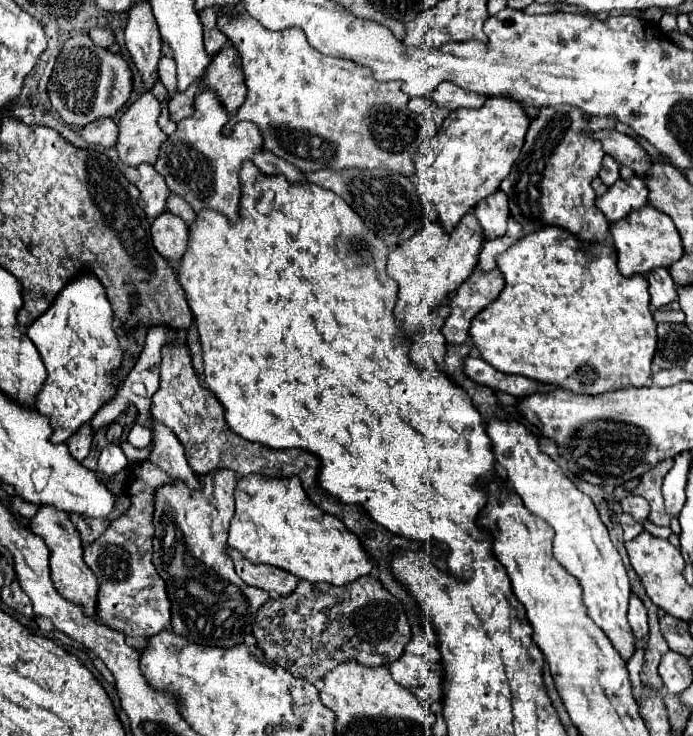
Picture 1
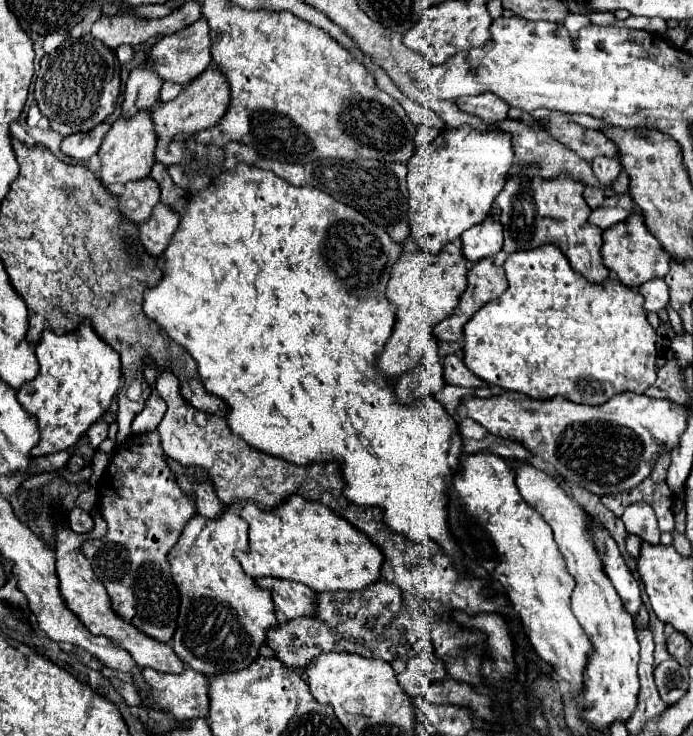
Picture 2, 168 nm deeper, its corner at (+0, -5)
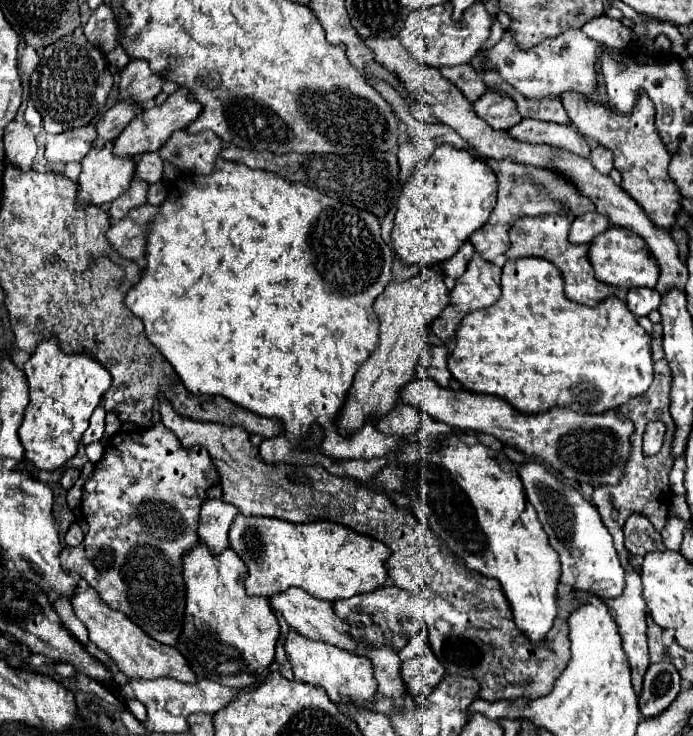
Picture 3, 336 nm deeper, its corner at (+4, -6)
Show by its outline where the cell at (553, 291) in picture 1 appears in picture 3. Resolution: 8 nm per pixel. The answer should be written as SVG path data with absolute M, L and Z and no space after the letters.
M535 258L507 260L501 290L501 298L493 306L467 314L455 334L455 350L449 356L447 368L469 392L499 396L523 414L541 414L553 406L571 408L577 414L603 414L651 386L651 338L619 298L607 298L595 308L579 306L565 298L563 276L559 276L557 268L547 260Z

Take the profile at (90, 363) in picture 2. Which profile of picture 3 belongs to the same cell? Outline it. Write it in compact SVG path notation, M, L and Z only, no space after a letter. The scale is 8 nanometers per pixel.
M55 338L41 342L23 366L29 382L29 404L19 428L25 460L37 470L57 470L77 454L83 432L89 426L93 408L101 402L111 386L111 374L87 354L65 354L57 348Z

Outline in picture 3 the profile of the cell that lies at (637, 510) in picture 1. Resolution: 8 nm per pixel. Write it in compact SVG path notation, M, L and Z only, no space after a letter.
M629 516L625 524L625 548L633 556L645 556L647 552L665 552L661 534L643 516Z

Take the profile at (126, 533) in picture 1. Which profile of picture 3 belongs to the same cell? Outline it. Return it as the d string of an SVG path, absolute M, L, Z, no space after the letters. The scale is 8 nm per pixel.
M161 422L151 428L117 432L105 444L103 458L93 466L89 480L83 484L81 512L89 524L85 540L75 548L61 552L63 570L87 580L113 610L125 612L131 622L143 628L157 642L175 646L183 630L185 616L185 582L183 556L199 544L197 524L199 510L207 500L207 490L219 484L217 468L203 446L183 448L177 436Z

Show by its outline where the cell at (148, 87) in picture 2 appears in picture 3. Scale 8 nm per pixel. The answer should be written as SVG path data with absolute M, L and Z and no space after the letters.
M119 100L113 108L109 108L103 116L101 116L101 120L97 122L97 140L93 142L93 146L101 146L101 144L105 144L105 142L111 142L111 140L115 140L125 128L127 128L127 124L133 120L133 116L137 116L139 114L139 110L141 108L137 108L135 104L131 104L131 102L125 102L125 100Z

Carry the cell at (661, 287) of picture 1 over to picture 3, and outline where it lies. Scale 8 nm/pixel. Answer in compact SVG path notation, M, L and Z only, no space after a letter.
M631 288L627 294L627 308L633 316L647 316L651 310L657 310L661 302L661 294L655 288Z

